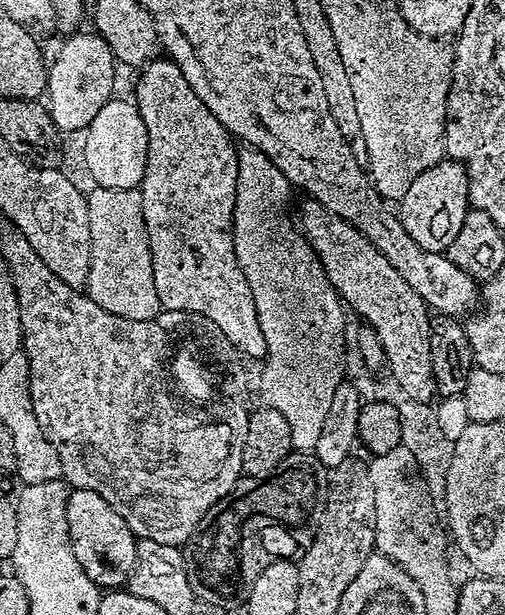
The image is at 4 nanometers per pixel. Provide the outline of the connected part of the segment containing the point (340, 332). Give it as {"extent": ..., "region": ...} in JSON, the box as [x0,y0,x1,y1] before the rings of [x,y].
{"extent":[233,148,347,452],"region":[[[252,148],[238,149],[233,247],[245,282],[249,285],[259,328],[265,341],[265,371],[261,374],[261,398],[265,402],[262,403],[268,409],[279,412],[283,420],[287,420],[293,450],[305,452],[319,436],[319,428],[323,428],[325,410],[331,404],[335,388],[343,380],[341,357],[344,356],[345,350],[347,351],[347,317],[345,318],[343,303],[333,290],[333,285],[327,280],[325,269],[321,267],[313,249],[294,229],[294,219],[292,222],[285,215],[285,185],[284,176],[275,169],[269,158]]]}

